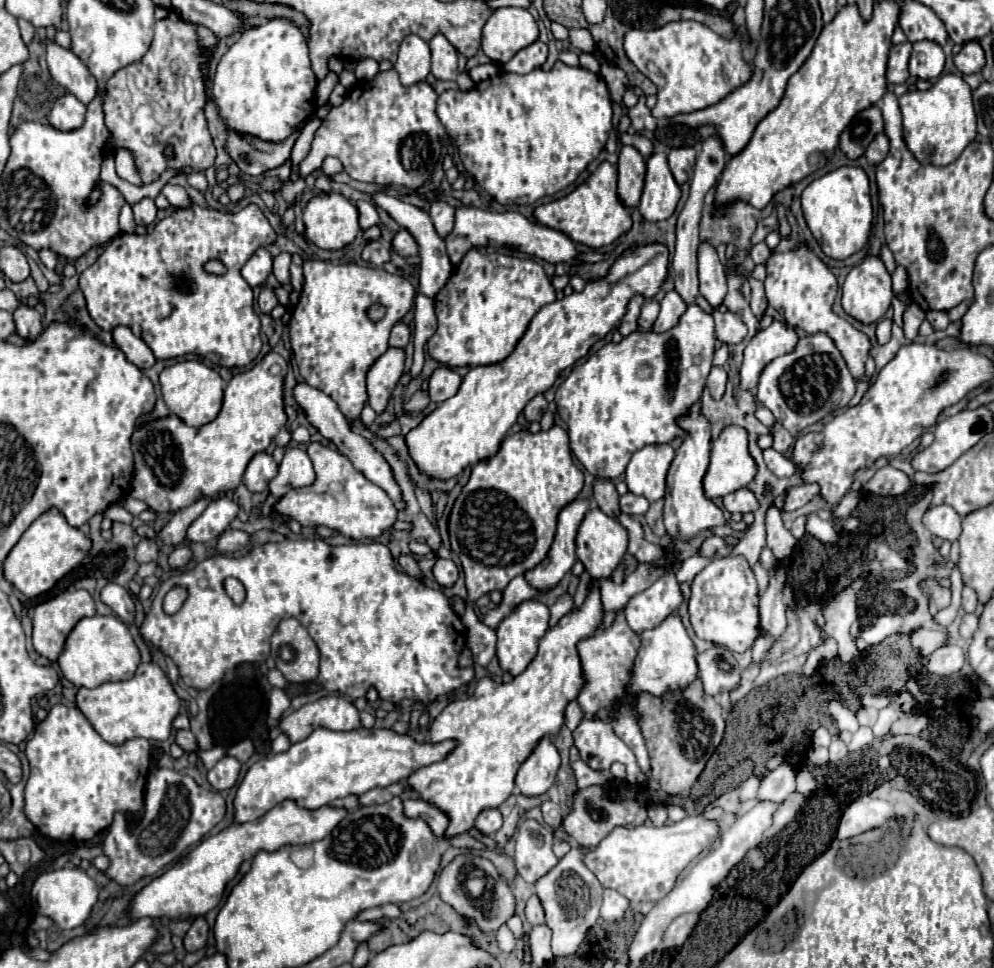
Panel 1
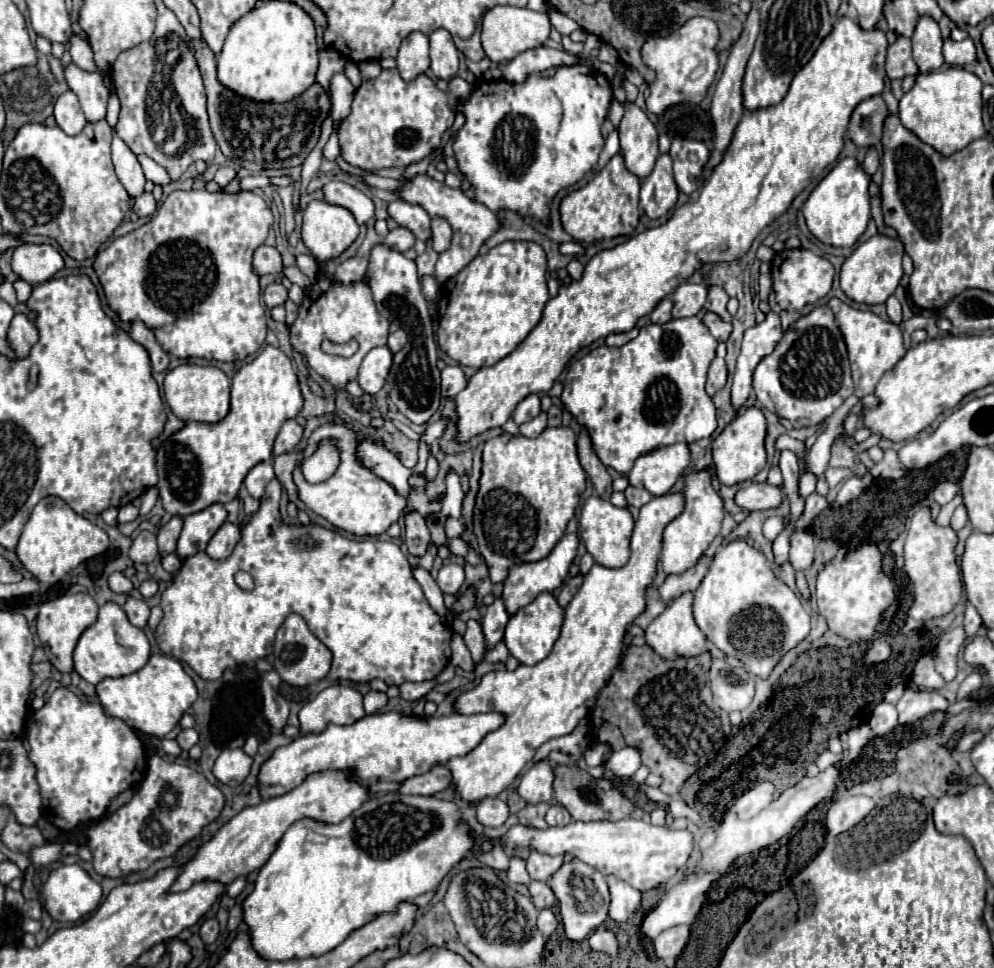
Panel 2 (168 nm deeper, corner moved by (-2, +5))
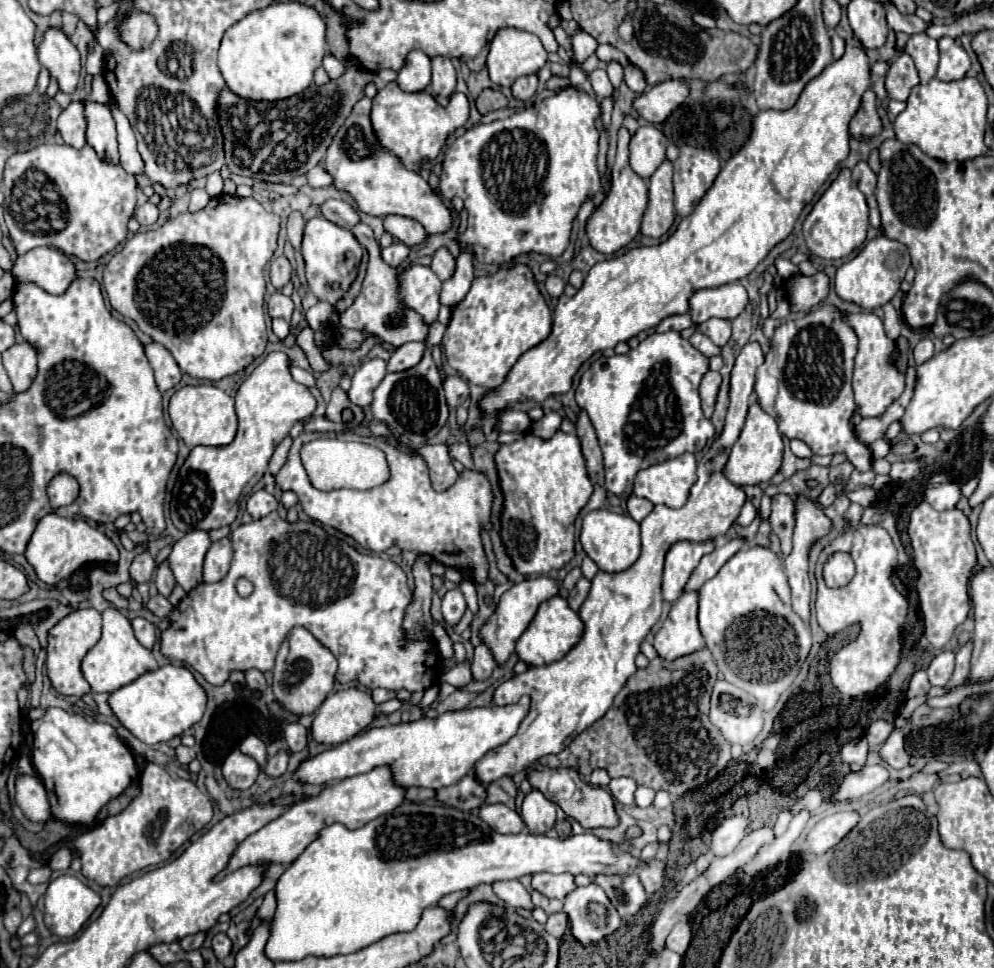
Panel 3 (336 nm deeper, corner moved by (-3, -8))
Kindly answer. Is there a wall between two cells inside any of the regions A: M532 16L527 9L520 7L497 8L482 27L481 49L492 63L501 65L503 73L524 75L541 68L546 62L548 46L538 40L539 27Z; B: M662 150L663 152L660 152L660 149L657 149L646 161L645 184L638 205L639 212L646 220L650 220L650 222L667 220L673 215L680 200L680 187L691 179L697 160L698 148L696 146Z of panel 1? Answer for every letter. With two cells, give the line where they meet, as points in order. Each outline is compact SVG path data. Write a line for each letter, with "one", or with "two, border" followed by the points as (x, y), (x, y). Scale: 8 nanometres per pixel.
A: two, border (537, 40), (522, 47), (508, 61), (501, 65)
B: two, border (666, 150), (667, 164), (673, 179), (680, 186)

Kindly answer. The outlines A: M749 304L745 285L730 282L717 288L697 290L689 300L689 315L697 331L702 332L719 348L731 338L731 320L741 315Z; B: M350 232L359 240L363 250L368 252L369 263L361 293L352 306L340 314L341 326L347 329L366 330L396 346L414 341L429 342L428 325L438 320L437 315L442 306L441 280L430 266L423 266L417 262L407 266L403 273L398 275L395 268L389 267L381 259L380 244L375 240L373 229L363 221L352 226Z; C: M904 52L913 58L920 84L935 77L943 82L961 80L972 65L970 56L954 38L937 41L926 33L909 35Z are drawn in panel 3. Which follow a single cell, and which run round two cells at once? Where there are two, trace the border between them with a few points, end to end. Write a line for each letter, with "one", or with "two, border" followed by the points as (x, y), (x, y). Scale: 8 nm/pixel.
A: two, border (730, 321), (720, 317), (710, 317), (698, 325)
B: two, border (397, 274), (398, 299), (405, 306), (410, 307), (427, 325)
C: two, border (938, 41), (939, 61), (936, 67), (936, 76)

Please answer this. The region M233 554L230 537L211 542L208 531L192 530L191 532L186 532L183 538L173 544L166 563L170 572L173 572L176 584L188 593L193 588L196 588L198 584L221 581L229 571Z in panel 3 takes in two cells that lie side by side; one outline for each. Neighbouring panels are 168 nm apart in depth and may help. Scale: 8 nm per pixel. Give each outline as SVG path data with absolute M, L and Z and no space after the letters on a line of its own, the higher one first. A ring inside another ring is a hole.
M192 530L173 544L166 559L174 580L185 592L192 591L202 583L202 571L206 552L211 547L208 531Z
M230 537L212 542L204 558L202 583L215 583L226 576L234 554Z

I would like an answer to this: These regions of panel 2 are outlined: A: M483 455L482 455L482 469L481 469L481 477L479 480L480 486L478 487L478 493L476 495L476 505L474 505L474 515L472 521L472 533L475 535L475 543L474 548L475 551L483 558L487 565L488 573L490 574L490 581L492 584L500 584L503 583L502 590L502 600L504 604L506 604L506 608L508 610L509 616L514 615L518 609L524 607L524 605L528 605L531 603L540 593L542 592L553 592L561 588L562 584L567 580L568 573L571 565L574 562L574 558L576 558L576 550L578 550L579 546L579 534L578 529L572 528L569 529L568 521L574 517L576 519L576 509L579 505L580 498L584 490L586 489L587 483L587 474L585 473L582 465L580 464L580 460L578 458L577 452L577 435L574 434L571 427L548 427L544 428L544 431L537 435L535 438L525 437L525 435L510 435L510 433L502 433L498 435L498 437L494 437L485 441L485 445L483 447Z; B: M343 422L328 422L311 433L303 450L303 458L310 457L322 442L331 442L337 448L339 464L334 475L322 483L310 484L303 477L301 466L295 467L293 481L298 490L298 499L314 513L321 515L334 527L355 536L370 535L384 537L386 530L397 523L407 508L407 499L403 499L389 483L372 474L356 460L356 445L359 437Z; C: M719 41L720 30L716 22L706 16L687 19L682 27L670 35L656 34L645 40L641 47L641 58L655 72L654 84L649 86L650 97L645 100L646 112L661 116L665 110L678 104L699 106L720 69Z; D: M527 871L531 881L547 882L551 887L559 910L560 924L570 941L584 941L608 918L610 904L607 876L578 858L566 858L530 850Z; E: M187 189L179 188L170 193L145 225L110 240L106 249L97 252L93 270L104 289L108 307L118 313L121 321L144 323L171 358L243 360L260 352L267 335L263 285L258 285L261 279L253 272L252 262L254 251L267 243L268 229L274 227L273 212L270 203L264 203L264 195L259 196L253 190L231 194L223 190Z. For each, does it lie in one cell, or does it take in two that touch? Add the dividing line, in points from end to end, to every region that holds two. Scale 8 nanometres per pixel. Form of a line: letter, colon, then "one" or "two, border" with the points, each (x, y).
A: two, border (568, 528), (544, 558), (516, 564), (508, 571), (503, 583)
B: one
C: one
D: two, border (566, 858), (556, 870), (546, 881)
E: one

